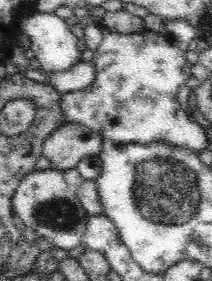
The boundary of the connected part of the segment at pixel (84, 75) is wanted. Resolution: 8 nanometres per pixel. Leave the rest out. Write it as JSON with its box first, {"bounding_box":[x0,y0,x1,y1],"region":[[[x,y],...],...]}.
{"bounding_box":[47,62,95,93],"region":[[[77,62],[72,68],[57,73],[47,73],[49,84],[59,93],[74,92],[87,87],[95,77],[92,62]]]}

